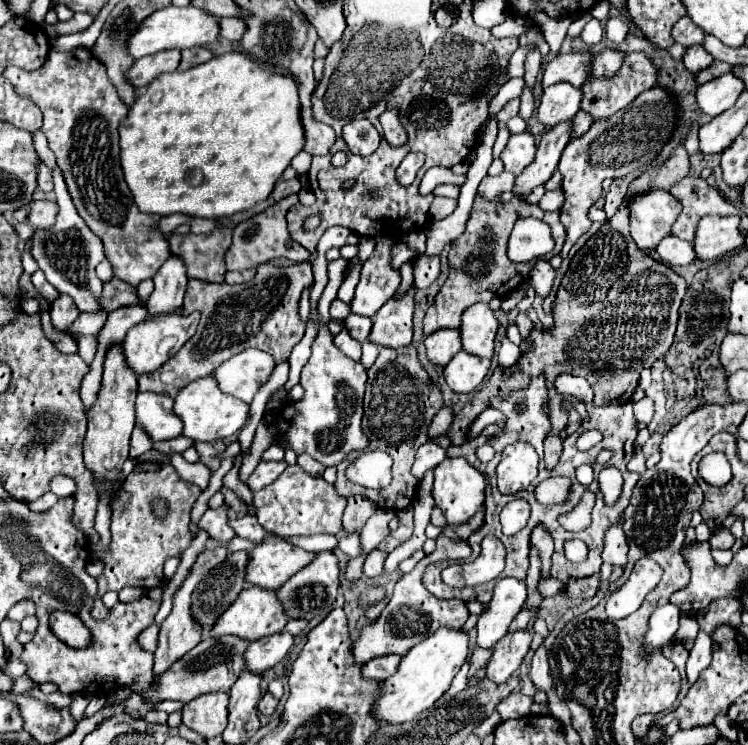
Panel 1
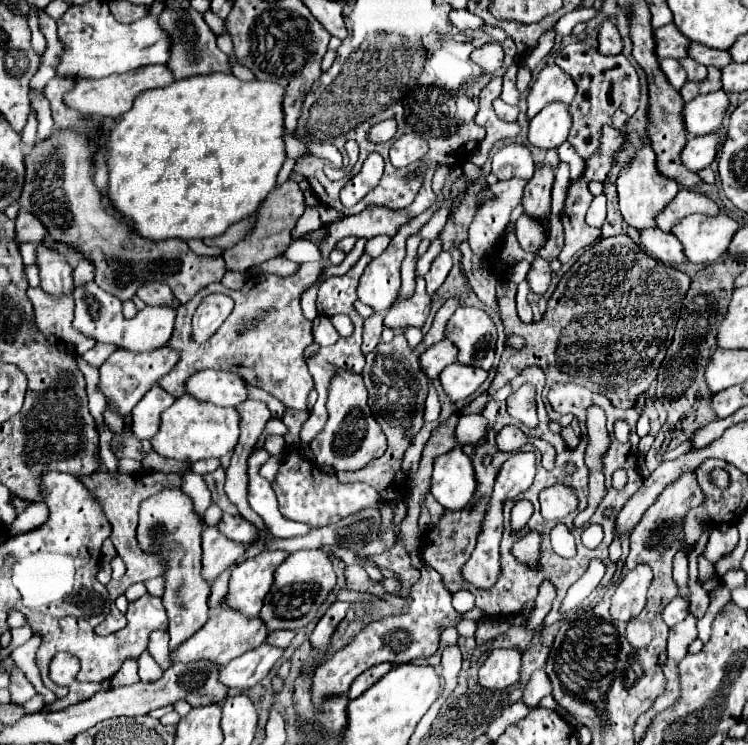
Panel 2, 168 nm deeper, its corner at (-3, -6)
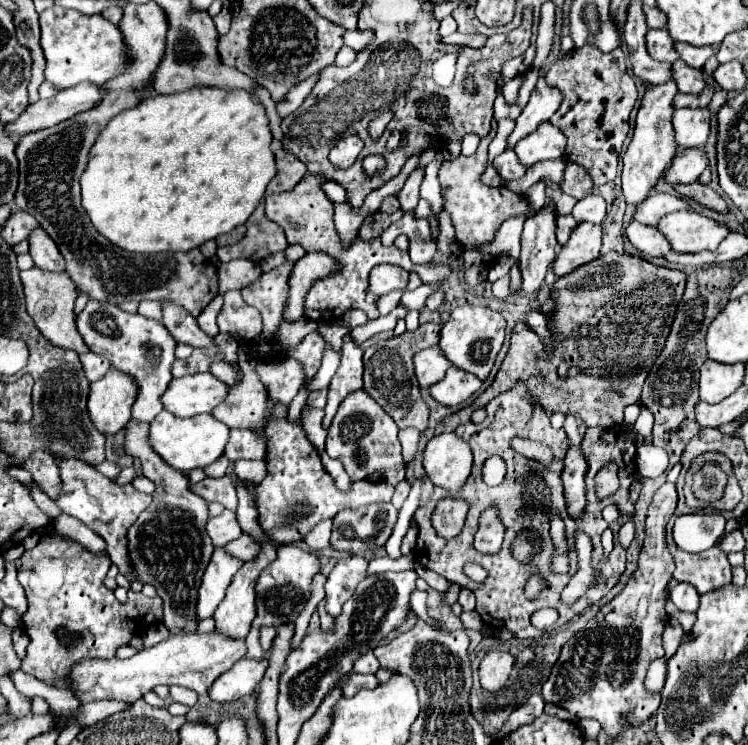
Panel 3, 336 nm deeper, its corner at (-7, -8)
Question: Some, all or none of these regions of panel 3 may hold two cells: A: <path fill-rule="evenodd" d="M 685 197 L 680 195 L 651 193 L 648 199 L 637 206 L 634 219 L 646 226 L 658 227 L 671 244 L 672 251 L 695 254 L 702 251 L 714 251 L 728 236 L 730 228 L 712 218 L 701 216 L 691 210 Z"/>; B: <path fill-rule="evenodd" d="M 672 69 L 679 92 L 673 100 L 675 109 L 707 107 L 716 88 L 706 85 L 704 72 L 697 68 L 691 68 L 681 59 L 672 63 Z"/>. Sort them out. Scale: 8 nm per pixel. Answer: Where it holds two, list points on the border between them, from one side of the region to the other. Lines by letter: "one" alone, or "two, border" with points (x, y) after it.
A: two, border (691, 210), (681, 209), (667, 213), (656, 224), (657, 226)
B: two, border (706, 86), (697, 93), (679, 93)

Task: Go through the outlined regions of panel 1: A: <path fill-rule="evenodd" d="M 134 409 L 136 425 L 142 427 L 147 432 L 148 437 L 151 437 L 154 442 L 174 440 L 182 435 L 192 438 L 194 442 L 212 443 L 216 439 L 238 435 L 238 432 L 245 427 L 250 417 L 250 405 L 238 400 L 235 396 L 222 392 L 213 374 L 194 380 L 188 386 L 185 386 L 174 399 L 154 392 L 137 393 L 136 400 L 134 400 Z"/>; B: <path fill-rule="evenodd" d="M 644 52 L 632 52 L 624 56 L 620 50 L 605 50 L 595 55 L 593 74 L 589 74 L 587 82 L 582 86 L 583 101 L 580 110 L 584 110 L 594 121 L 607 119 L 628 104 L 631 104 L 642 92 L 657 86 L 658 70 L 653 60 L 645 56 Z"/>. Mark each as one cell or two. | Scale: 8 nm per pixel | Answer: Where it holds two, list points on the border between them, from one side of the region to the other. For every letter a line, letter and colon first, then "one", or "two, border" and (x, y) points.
A: two, border (174, 399), (173, 408), (175, 414), (182, 422), (182, 434)
B: two, border (624, 56), (620, 67), (613, 76), (596, 77), (592, 75)

